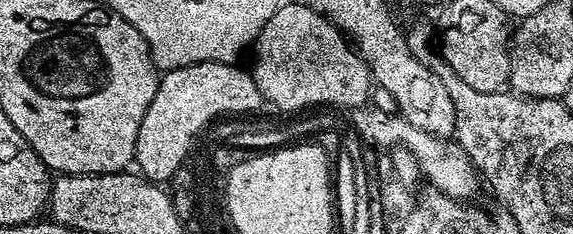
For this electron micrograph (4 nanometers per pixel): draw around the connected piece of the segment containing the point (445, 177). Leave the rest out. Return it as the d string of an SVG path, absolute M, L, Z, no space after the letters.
M363 106L357 109L358 124L362 128L366 128L370 124L375 138L382 140L383 149L389 150L395 146L401 146L412 150L412 154L416 154L416 162L420 166L423 177L427 181L430 180L429 183L433 187L439 188L441 192L448 194L454 200L474 198L470 196L474 196L478 192L480 173L457 142L445 136L433 136L424 130L414 128L408 121L403 120L401 115L395 114L393 111L390 113L385 112L382 108L370 107Z

